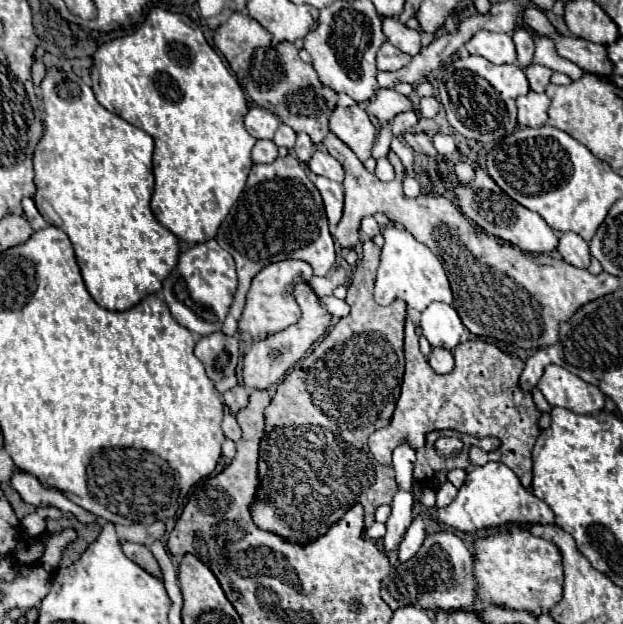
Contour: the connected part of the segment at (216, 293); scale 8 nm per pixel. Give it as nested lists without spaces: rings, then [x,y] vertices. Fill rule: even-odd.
[[[212,239],[180,253],[178,265],[162,283],[162,295],[166,305],[170,307],[170,313],[180,325],[198,335],[210,335],[214,331],[220,331],[222,321],[232,305],[236,283],[238,279],[232,255]]]

